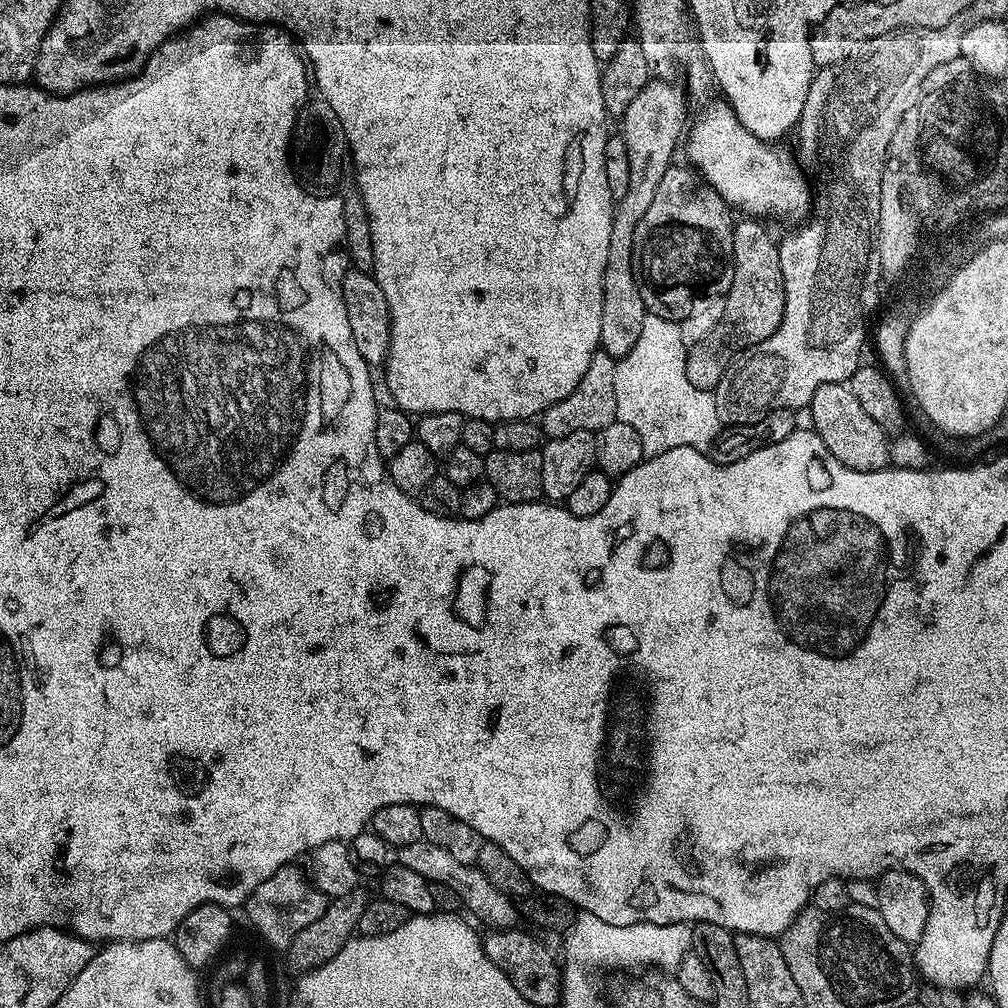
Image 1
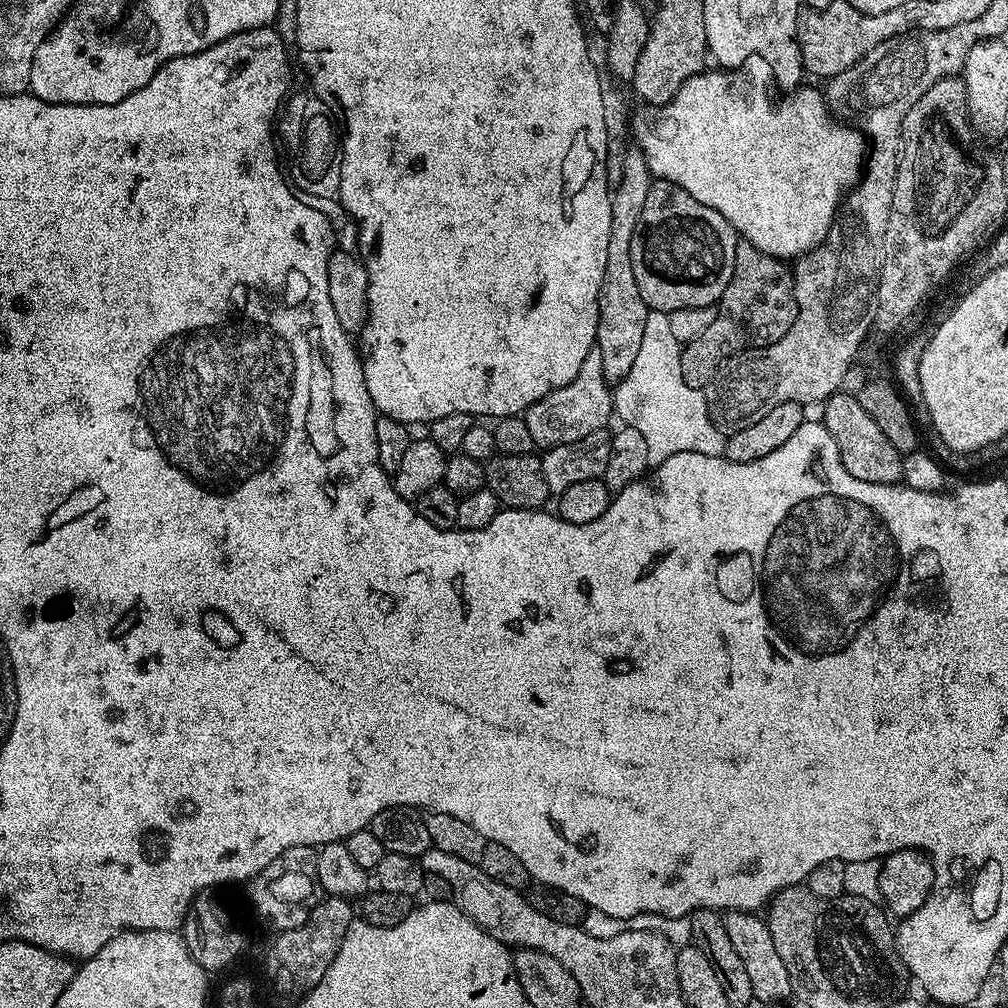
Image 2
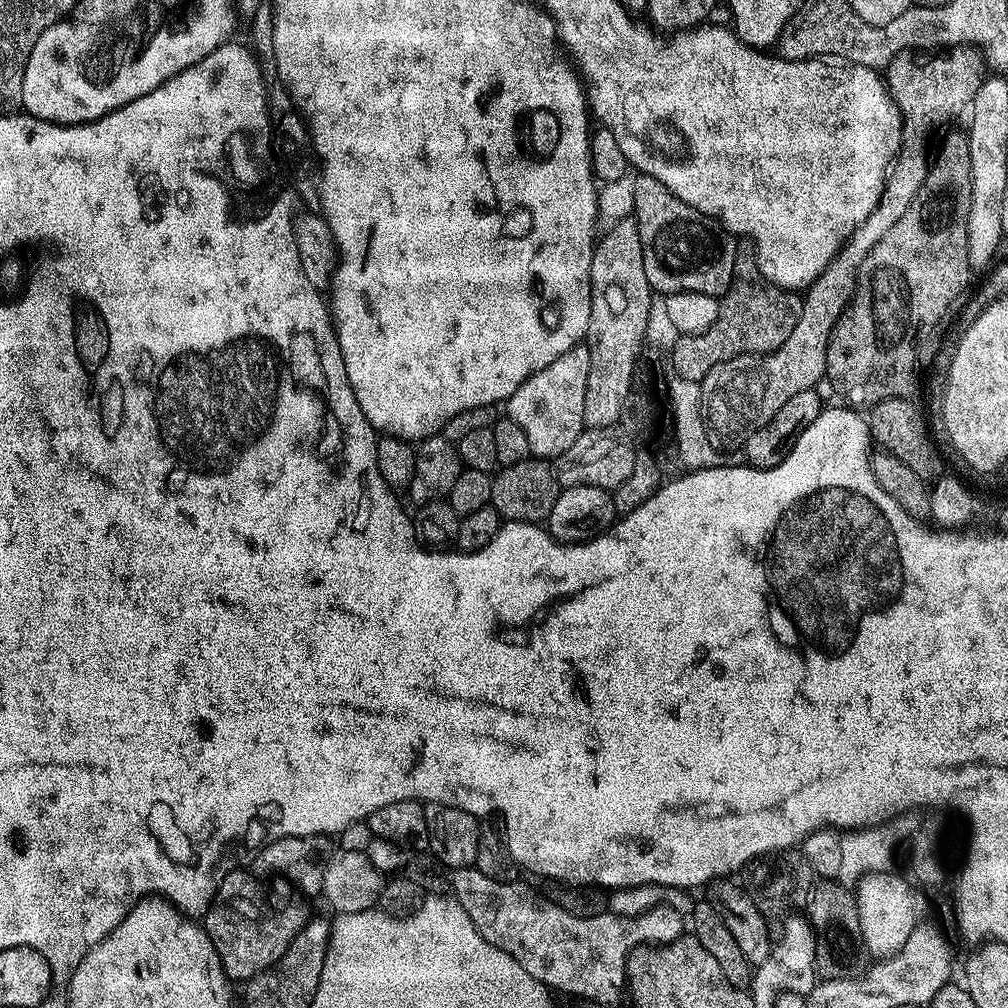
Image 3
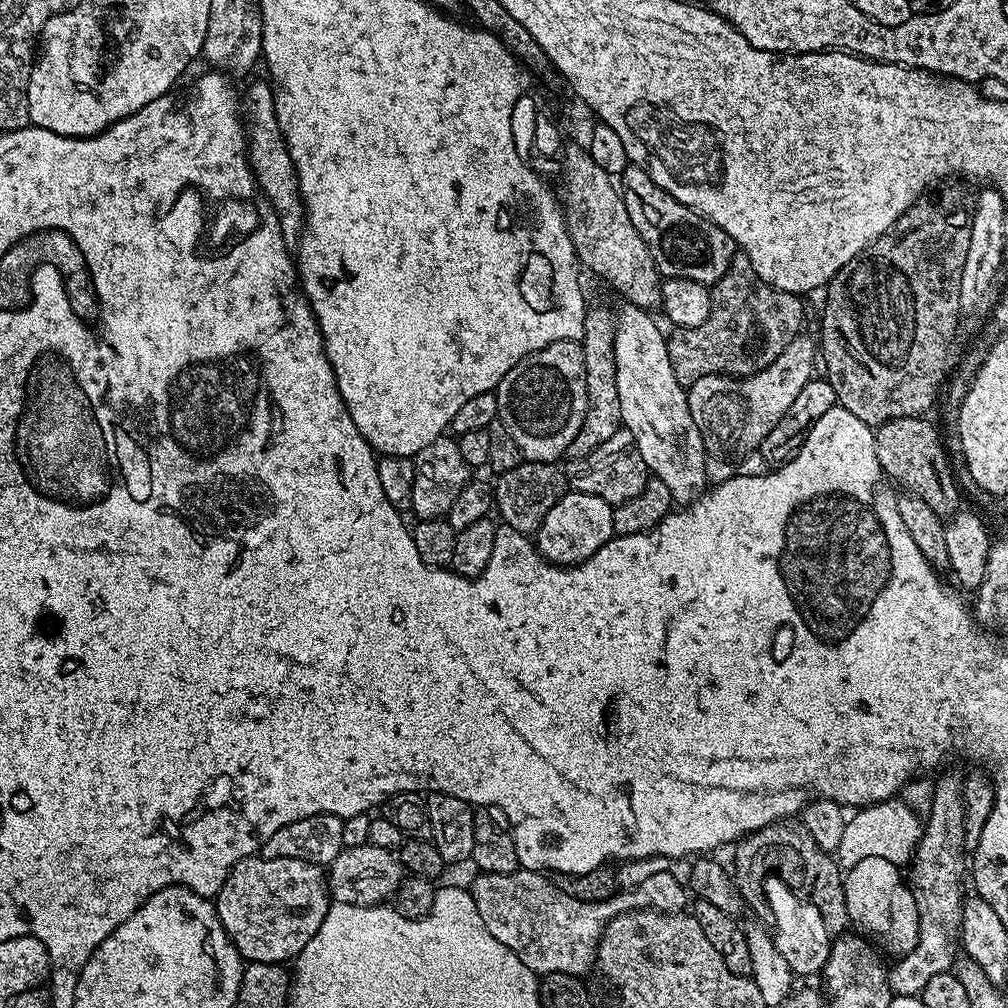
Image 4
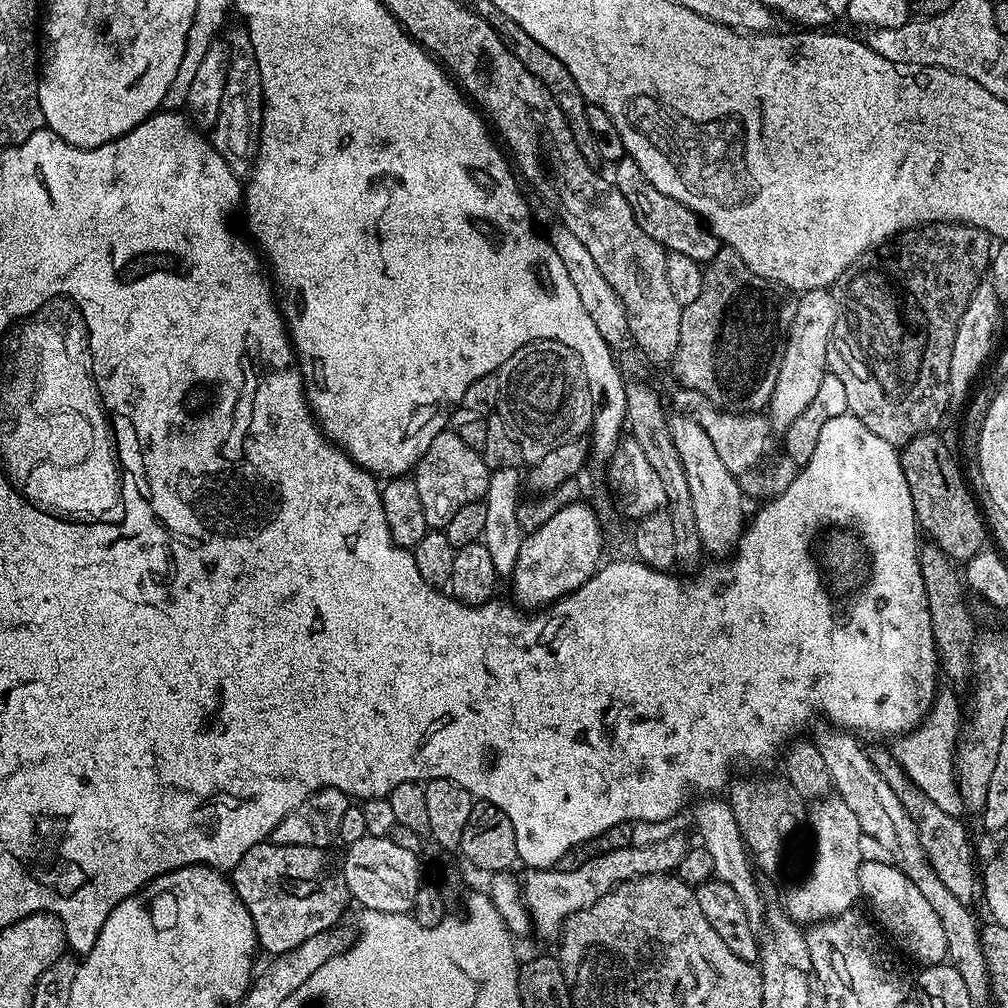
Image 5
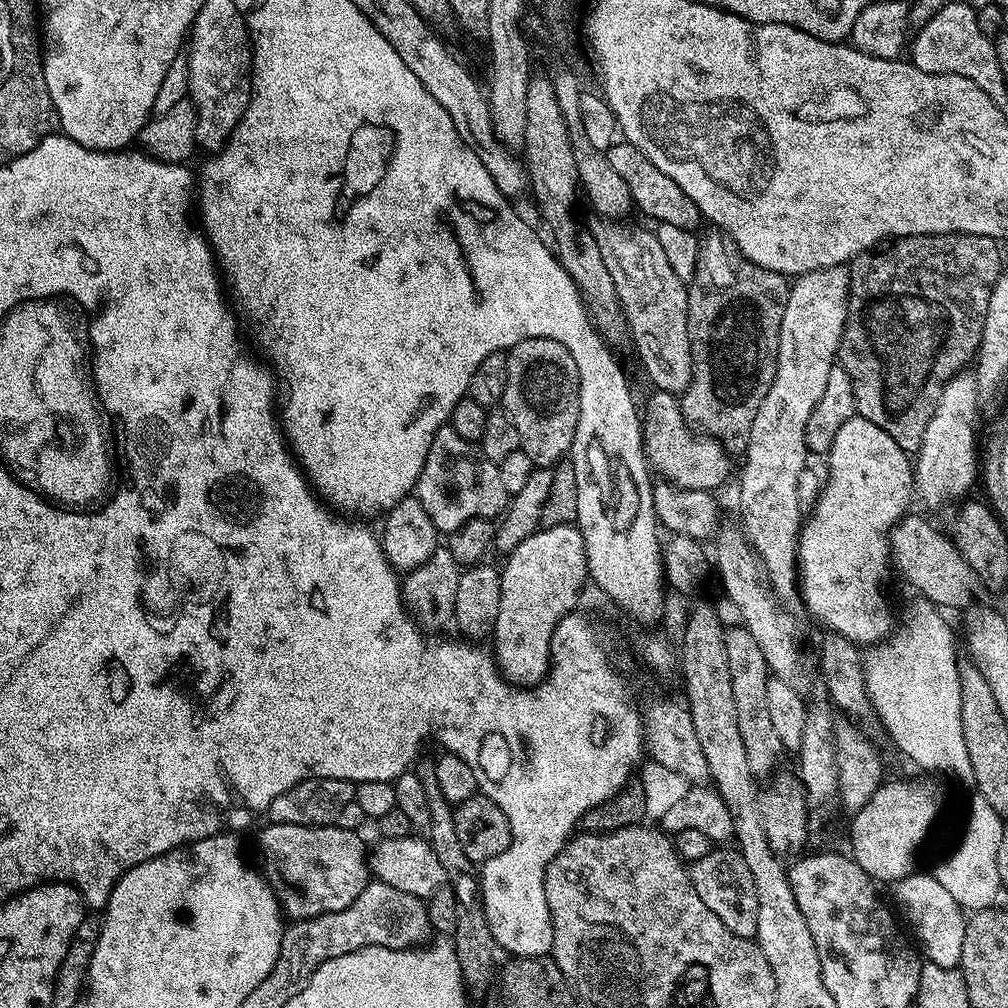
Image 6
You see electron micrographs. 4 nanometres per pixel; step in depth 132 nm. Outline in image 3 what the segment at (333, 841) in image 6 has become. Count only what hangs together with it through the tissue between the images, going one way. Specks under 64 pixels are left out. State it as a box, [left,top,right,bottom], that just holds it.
[202,870,306,982]

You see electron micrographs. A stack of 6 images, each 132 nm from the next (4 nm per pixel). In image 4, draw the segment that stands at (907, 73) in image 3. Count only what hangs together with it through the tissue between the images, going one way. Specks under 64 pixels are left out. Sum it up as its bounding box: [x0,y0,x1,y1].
[688,334,818,458]

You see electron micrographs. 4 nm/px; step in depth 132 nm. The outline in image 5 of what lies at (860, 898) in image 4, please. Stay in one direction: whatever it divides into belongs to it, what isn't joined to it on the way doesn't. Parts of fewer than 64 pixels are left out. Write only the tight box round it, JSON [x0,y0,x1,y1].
[859,858,947,965]

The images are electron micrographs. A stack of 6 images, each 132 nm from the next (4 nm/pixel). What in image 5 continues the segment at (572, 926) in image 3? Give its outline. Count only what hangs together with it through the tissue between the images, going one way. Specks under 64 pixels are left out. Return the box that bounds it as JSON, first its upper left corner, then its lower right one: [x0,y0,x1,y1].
[522,836,686,942]

